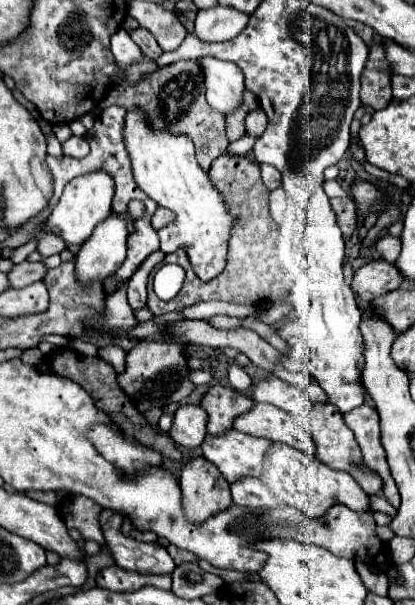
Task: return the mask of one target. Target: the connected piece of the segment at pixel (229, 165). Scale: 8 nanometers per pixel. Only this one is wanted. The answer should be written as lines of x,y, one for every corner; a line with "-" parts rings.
222,153
210,167
210,177
216,187
222,189
222,197
226,199
226,205
230,213
236,217
236,225
232,227
232,237
228,243
228,265
224,273
218,279
203,282
194,273
188,255
184,249
178,249
164,257
162,263
176,263
186,269
186,281
180,289
180,293
170,299
162,301
156,297
152,288
152,280
155,271
149,275
147,283
146,307
152,311
154,317
160,317
164,313
176,313
184,307
196,305
200,301
232,301
232,303
252,303
252,301
266,301
272,295
282,293
282,281
276,279
278,271
278,259
276,259
276,223
270,217
268,211
268,195
270,191
264,187
260,177
260,163
254,159
248,159
246,155
230,155

